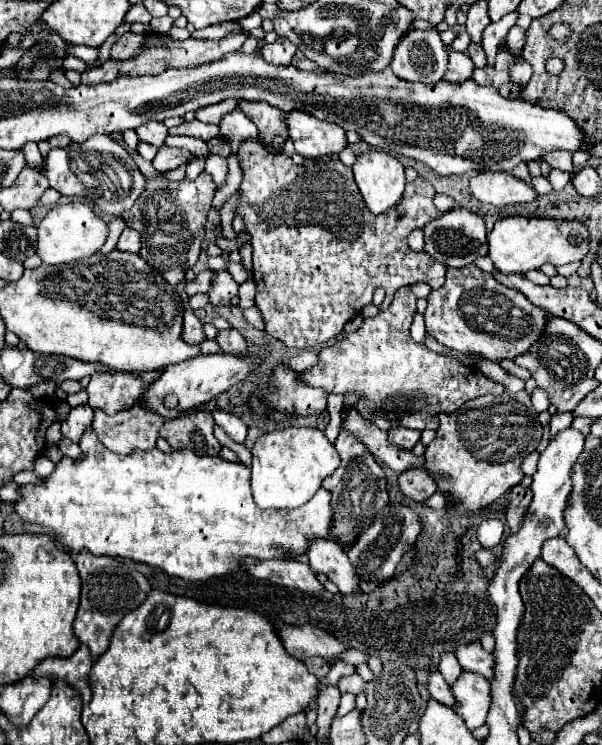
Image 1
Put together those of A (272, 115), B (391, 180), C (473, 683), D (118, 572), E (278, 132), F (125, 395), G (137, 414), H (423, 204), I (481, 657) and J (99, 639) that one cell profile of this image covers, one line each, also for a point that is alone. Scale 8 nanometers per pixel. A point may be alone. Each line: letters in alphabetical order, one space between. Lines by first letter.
A E
B
C
D J
F
G
H
I

